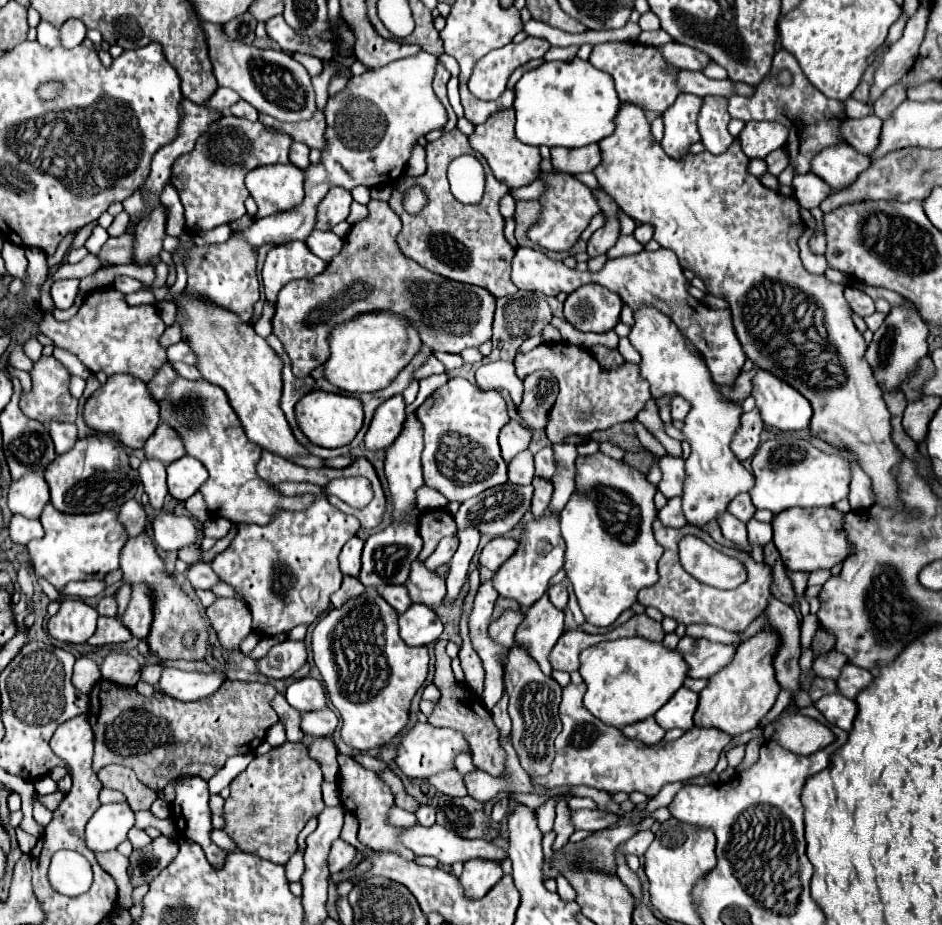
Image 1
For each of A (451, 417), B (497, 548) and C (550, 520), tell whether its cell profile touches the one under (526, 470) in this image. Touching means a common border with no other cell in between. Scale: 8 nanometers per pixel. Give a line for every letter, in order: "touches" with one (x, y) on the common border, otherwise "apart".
A: touches (507, 472)
B: apart
C: apart

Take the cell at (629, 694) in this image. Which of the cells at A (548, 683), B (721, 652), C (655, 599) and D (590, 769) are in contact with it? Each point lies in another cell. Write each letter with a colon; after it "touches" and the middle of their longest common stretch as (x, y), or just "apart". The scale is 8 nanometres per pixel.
A: apart
B: touches (683, 661)
C: apart
D: touches (593, 714)

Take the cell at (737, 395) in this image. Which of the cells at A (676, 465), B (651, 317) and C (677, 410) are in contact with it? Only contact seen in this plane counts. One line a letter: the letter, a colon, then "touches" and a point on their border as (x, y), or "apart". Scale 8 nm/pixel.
A: apart
B: touches (726, 397)
C: apart

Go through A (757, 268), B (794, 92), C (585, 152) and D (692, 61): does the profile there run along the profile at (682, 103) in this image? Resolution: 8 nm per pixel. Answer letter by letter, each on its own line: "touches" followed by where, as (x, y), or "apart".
A: touches (670, 155)
B: apart
C: apart
D: apart

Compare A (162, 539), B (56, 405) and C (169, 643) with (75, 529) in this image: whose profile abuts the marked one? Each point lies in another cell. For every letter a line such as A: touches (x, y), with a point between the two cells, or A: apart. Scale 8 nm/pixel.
A: apart
B: apart
C: touches (120, 552)

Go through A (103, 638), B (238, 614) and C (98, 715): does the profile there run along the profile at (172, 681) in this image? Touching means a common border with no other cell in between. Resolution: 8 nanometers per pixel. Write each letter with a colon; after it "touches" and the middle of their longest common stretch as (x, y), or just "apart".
A: apart
B: apart
C: touches (185, 700)

